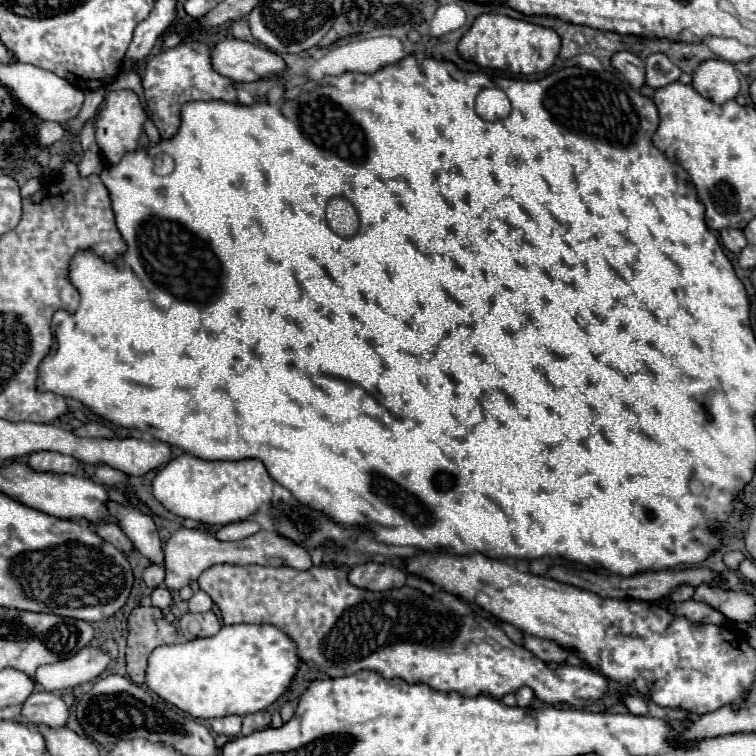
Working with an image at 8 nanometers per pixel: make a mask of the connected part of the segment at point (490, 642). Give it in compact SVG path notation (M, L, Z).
M257 564L211 566L199 576L199 586L213 598L213 602L221 610L221 618L225 624L253 622L277 626L297 644L297 656L301 662L319 666L319 672L331 678L349 676L359 670L375 670L383 678L403 678L409 684L425 682L431 688L443 692L455 690L463 696L487 694L493 698L503 698L505 694L515 694L521 686L529 686L541 702L567 702L575 708L581 708L587 700L597 700L607 692L607 680L599 672L569 664L563 664L557 670L547 668L545 662L531 654L527 648L511 642L499 626L473 612L473 608L461 598L447 592L435 592L433 596L427 596L425 602L425 594L415 588L409 590L409 586L387 592L367 592L355 588L347 580L347 572L341 568L313 566L305 572L299 572L295 568L273 568Z

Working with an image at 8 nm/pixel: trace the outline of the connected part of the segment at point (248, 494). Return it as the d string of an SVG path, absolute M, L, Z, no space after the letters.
M181 454L161 468L153 480L153 496L173 514L205 524L231 524L245 520L273 494L273 478L257 458L245 460L201 460L193 454Z

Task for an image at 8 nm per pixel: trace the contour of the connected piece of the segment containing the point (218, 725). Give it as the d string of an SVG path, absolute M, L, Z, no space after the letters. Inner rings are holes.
M223 716L223 718L213 718L211 720L211 728L217 732L217 734L225 734L229 738L233 736L239 736L241 732L241 716Z

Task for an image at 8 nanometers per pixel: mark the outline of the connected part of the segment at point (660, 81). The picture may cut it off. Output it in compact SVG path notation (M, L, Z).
M651 54L645 60L645 84L651 88L667 86L679 80L681 70L665 56L665 54Z

